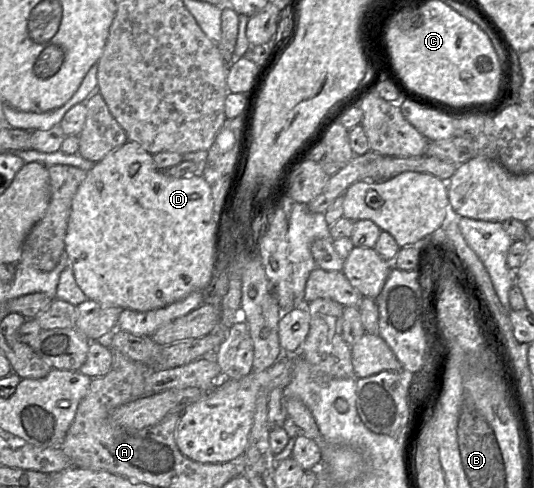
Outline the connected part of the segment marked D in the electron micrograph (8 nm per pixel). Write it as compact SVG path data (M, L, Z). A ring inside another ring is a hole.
M134 141L110 151L102 160L87 171L86 178L79 186L71 205L70 216L65 236L65 252L69 258L68 267L72 268L74 278L88 299L105 306L116 306L139 312L150 311L168 306L190 293L207 288L211 280L217 280L226 271L225 225L222 209L215 211L215 204L209 184L201 174L192 174L180 178L169 177L158 169L153 155Z

